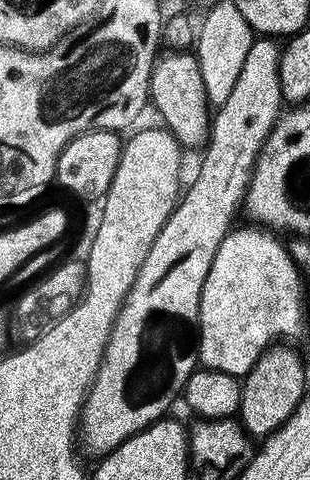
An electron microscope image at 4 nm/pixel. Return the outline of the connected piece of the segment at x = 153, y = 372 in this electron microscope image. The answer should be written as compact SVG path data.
M269 36L254 37L253 43L250 45L250 52L247 53L247 60L243 63L242 72L239 74L234 88L231 89L231 96L227 98L222 106L216 107L215 113L212 115L209 141L203 148L203 153L205 153L205 155L201 158L201 167L198 168L197 175L193 178L193 183L191 183L190 186L188 183L187 189L180 195L176 208L163 224L159 236L155 236L155 240L147 252L147 260L143 260L143 264L139 268L139 276L135 276L135 280L131 284L131 288L125 297L125 302L121 305L121 311L117 313L117 319L113 321L113 327L111 328L109 339L105 345L105 355L101 358L95 380L89 386L89 395L85 398L85 403L81 405L81 417L79 419L80 445L83 447L86 455L88 455L87 453L94 454L94 459L100 460L104 458L106 454L112 452L119 444L123 444L123 440L135 436L143 428L147 428L153 422L159 422L162 418L166 417L166 415L170 413L169 409L172 408L173 401L175 401L176 398L178 401L178 399L182 397L187 380L192 376L194 370L198 369L199 338L195 331L198 329L201 316L201 293L203 292L203 284L207 280L207 272L211 272L211 264L215 260L215 252L219 252L219 244L223 244L225 235L229 233L231 227L234 225L233 217L239 214L239 211L242 209L245 193L249 187L249 181L253 179L253 165L257 163L259 152L263 148L263 144L267 140L271 128L276 124L283 110L281 84L279 82L279 64L281 63L282 47L280 45L276 46L273 42L276 41Z

